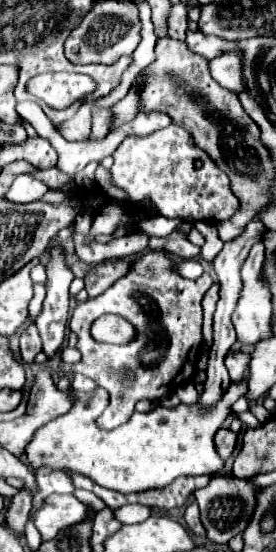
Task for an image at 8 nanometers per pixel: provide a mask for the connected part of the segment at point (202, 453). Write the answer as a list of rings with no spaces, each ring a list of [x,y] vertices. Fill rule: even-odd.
[[[247,377],[231,383],[223,397],[213,405],[177,405],[173,409],[157,405],[149,413],[133,413],[127,425],[105,431],[97,425],[97,418],[109,404],[106,390],[77,391],[69,389],[73,405],[67,413],[39,427],[25,447],[31,467],[47,465],[51,469],[69,469],[93,479],[97,485],[119,491],[139,493],[169,485],[177,477],[187,475],[213,475],[223,469],[223,459],[217,455],[213,435],[221,429],[231,413],[231,405],[247,393]]]

